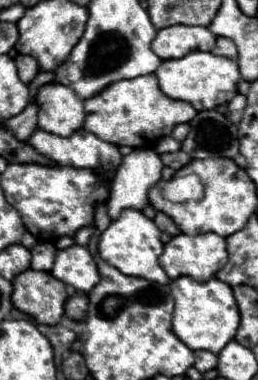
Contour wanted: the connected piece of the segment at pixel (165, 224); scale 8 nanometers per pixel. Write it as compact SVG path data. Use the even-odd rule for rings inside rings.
M156 213L156 217L154 217L154 223L158 225L158 229L160 229L160 231L166 231L166 233L170 233L172 237L180 233L180 229L176 227L176 223L174 223L174 221L172 221L168 215L164 215L164 213Z

